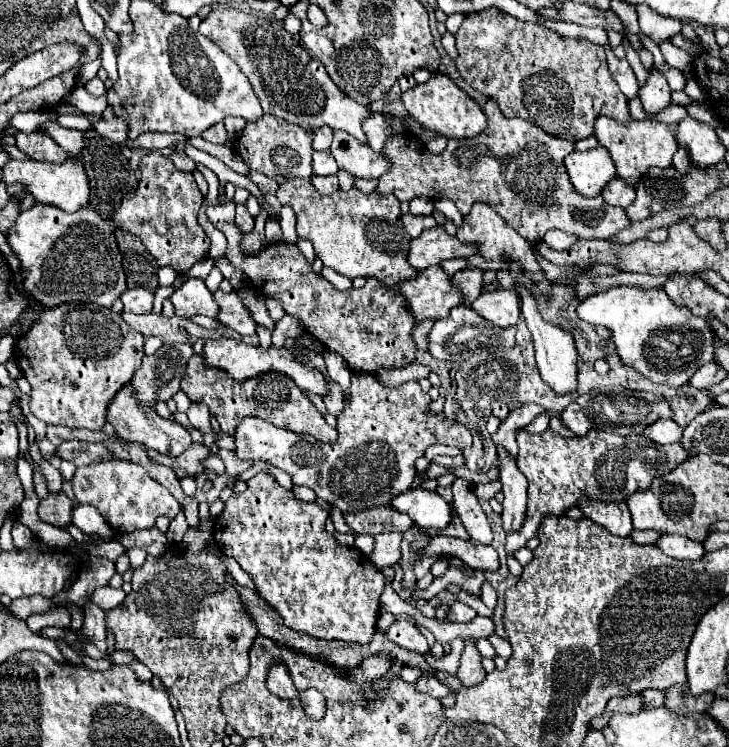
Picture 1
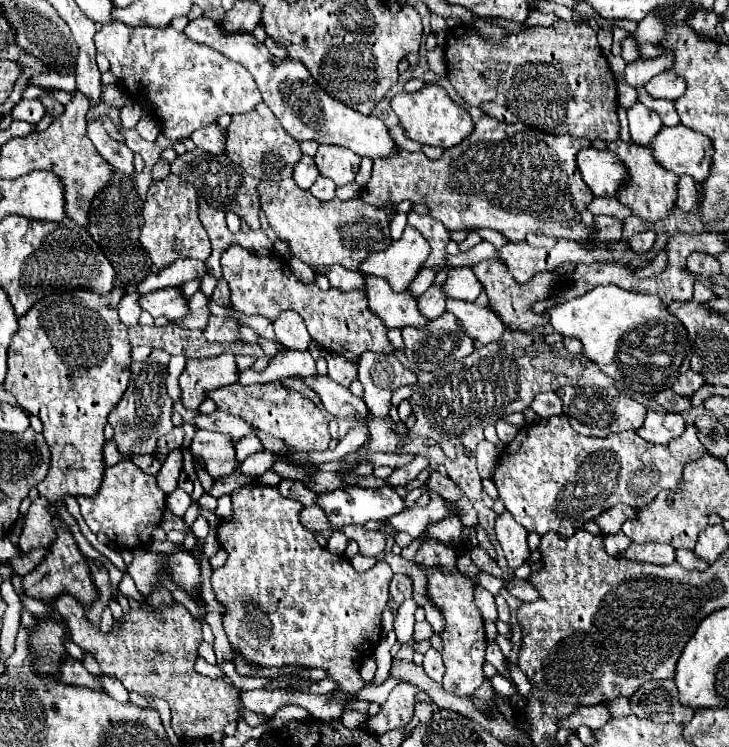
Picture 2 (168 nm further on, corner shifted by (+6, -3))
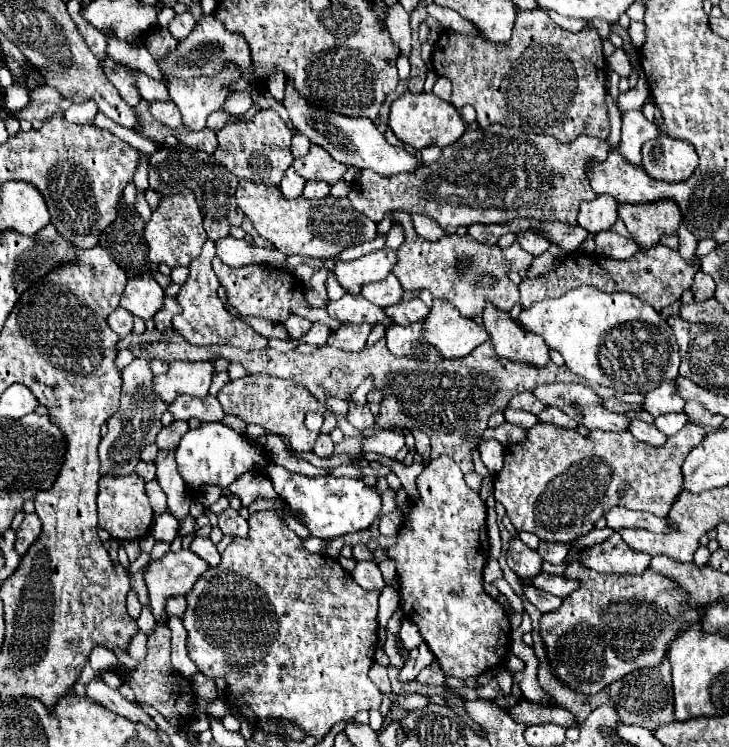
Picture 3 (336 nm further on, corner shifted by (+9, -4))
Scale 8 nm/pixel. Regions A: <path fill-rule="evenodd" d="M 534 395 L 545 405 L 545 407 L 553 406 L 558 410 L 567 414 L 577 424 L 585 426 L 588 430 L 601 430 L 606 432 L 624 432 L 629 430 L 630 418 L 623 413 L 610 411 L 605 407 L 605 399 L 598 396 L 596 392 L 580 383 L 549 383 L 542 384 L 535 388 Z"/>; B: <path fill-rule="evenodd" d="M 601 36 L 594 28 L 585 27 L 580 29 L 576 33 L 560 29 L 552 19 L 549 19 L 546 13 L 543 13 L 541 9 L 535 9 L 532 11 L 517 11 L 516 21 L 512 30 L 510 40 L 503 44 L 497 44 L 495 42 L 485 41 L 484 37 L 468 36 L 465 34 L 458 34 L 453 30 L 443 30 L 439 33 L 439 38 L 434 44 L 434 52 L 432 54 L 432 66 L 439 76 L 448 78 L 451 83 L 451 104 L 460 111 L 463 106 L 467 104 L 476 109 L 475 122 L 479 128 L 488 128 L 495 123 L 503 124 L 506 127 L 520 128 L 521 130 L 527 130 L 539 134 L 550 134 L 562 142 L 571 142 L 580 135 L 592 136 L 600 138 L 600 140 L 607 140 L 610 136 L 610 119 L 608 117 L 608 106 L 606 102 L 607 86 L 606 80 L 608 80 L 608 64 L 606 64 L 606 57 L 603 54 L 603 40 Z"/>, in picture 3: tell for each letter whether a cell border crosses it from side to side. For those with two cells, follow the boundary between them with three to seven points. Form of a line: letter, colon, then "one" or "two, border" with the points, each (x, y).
A: one
B: one

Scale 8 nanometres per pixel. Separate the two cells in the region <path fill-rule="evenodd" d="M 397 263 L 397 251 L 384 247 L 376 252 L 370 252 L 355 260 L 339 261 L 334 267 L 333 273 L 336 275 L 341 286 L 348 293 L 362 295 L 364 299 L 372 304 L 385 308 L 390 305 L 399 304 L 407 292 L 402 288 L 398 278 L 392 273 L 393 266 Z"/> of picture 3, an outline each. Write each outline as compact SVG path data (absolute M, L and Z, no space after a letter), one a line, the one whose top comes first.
M384 247L355 260L339 261L333 273L348 293L359 294L364 284L384 282L396 263L397 251Z
M391 273L384 282L364 284L359 295L368 302L386 309L387 306L399 304L406 293L398 278Z

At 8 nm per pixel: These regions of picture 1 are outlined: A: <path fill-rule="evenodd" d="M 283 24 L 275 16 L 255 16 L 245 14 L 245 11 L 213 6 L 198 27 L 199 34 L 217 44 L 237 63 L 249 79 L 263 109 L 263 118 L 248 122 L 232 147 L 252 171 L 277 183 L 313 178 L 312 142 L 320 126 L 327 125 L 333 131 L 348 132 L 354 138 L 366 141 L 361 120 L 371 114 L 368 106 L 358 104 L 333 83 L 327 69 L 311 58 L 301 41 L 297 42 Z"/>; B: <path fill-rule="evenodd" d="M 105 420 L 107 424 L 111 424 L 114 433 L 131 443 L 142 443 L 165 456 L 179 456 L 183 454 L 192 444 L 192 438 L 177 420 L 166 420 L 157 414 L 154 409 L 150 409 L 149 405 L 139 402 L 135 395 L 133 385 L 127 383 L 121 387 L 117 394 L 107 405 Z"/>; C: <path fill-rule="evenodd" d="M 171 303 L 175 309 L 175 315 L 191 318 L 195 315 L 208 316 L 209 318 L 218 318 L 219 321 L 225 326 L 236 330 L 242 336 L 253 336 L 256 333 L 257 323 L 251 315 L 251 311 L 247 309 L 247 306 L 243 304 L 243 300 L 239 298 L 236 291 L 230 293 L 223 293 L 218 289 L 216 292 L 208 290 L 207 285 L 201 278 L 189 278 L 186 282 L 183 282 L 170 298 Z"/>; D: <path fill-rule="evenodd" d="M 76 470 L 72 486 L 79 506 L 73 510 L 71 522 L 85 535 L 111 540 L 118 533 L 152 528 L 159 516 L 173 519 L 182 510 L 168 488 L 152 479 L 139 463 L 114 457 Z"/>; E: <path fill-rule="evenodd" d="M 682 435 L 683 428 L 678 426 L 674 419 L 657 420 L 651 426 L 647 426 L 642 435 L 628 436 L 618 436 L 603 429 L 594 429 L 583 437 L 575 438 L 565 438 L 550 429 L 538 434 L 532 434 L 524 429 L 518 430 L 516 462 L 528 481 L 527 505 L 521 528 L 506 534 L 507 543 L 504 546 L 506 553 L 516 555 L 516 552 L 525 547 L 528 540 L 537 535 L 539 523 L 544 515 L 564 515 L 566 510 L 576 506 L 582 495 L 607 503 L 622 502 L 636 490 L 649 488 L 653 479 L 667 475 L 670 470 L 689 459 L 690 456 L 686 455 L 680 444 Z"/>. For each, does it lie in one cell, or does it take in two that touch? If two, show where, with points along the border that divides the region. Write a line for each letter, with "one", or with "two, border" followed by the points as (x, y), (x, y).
A: two, border (264, 114), (272, 114), (302, 127), (311, 128), (314, 131)
B: one
C: two, border (212, 293), (212, 297), (219, 307), (219, 317)
D: two, border (79, 504), (92, 505), (104, 517), (116, 534)
E: two, border (641, 435), (657, 443), (679, 443)

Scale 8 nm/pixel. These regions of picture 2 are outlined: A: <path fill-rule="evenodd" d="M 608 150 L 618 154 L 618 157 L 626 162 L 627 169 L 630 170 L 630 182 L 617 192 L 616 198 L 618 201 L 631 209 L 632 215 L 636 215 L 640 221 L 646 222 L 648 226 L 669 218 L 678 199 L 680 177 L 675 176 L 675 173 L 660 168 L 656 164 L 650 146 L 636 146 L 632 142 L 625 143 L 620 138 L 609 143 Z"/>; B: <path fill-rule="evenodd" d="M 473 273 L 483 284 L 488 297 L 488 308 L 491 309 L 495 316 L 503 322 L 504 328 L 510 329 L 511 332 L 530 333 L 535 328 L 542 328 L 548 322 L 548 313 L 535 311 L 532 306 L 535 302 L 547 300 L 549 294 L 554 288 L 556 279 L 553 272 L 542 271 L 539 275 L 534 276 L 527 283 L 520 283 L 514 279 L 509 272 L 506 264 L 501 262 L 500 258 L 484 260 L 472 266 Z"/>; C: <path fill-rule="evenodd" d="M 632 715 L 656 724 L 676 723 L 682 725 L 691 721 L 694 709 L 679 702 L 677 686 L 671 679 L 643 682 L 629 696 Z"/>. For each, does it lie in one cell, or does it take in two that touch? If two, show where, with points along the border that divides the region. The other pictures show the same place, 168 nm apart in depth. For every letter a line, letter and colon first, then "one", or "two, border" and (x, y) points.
A: one
B: one
C: one

